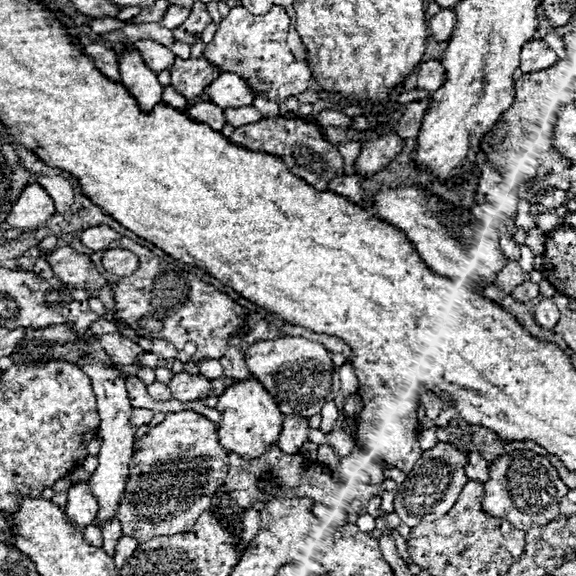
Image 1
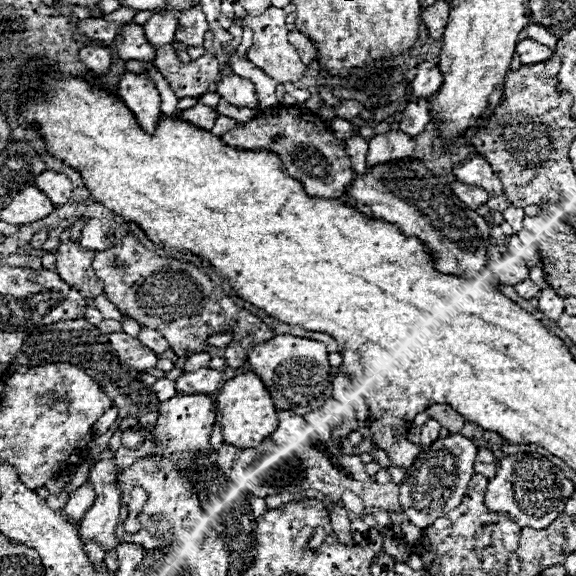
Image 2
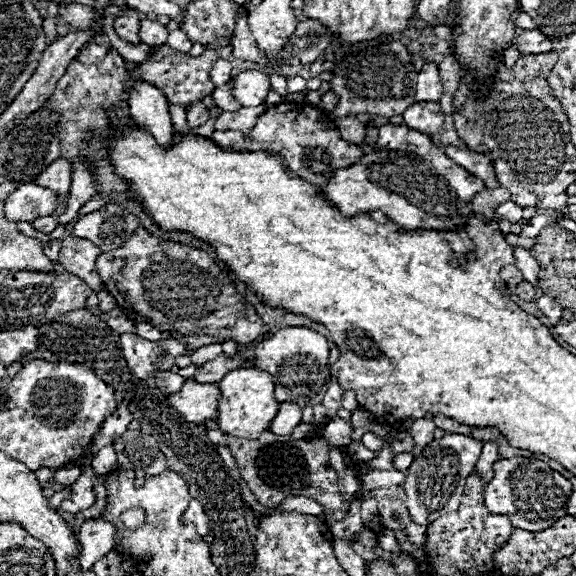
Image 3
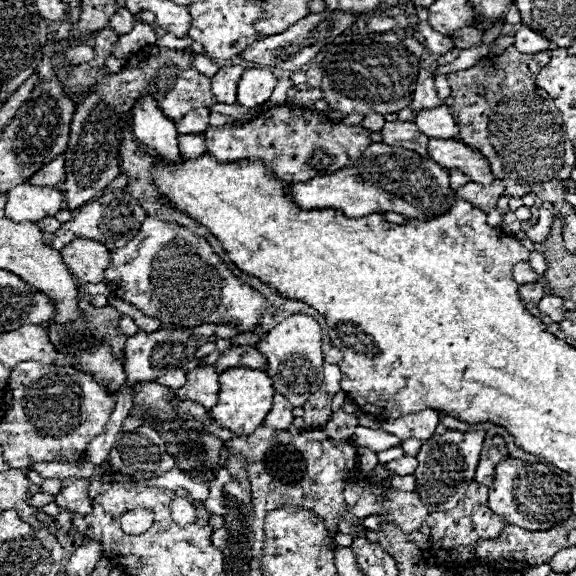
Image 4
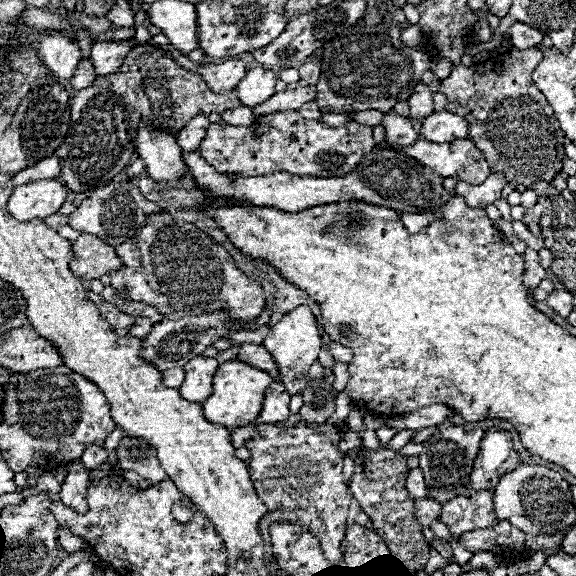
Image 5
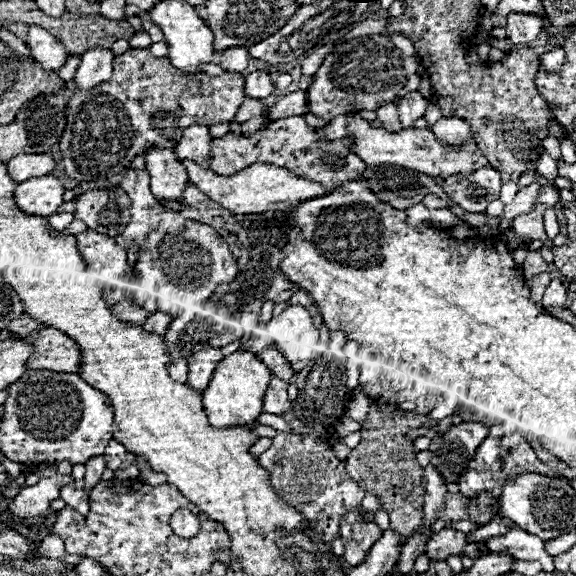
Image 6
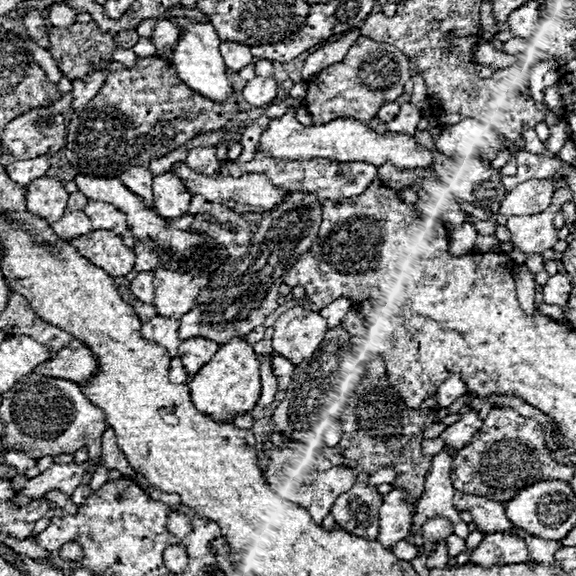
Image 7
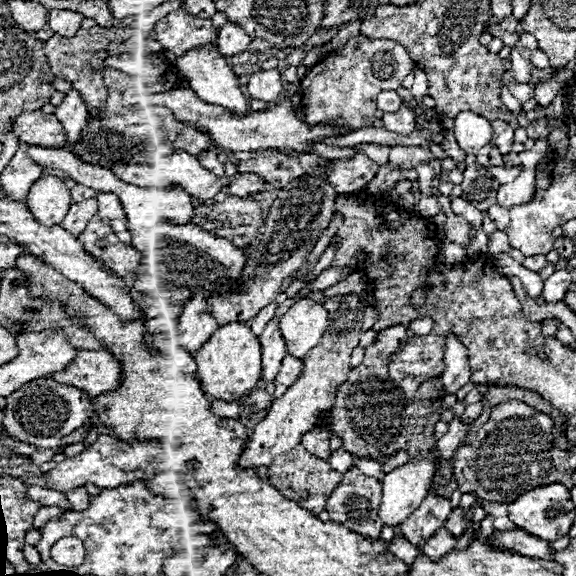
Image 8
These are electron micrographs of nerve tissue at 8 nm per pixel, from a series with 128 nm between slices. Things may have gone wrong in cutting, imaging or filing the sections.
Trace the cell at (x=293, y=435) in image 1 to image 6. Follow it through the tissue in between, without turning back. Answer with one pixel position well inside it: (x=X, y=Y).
(x=276, y=402)

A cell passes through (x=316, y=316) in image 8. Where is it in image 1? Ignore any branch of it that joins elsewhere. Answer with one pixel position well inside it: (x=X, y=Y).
(x=301, y=378)

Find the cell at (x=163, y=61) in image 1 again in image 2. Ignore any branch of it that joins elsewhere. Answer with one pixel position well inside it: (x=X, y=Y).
(x=131, y=43)

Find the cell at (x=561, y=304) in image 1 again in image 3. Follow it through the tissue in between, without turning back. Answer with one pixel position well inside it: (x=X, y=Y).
(x=571, y=331)

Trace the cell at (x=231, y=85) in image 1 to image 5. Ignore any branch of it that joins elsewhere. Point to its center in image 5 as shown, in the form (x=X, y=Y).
(x=258, y=87)

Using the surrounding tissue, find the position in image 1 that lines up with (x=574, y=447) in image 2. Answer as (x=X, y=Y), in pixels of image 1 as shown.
(x=573, y=447)

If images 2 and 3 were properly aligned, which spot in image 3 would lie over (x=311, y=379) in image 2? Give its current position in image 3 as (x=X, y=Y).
(x=314, y=376)

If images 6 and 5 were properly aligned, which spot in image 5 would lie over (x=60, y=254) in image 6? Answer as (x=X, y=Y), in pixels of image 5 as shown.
(x=64, y=255)

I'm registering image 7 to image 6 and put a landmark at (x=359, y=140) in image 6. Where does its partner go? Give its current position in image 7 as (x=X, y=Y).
(x=362, y=144)

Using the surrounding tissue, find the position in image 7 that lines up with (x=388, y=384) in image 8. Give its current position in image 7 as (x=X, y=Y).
(x=389, y=385)

